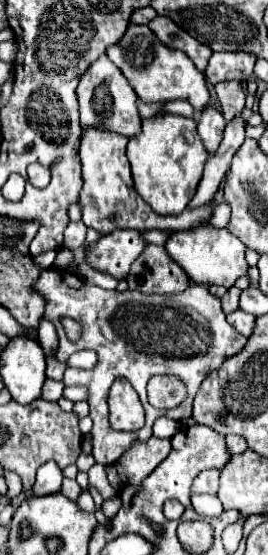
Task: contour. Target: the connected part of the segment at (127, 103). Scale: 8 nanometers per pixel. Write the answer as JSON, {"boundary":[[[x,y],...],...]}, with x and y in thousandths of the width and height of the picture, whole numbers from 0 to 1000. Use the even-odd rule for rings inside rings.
{"boundary":[[[377,99],[302,139],[287,153],[295,175],[295,200],[302,200],[302,225],[310,229],[377,229],[407,232],[474,247],[496,247],[526,232],[526,207],[511,200],[511,171],[466,135],[407,110],[407,103]]]}

